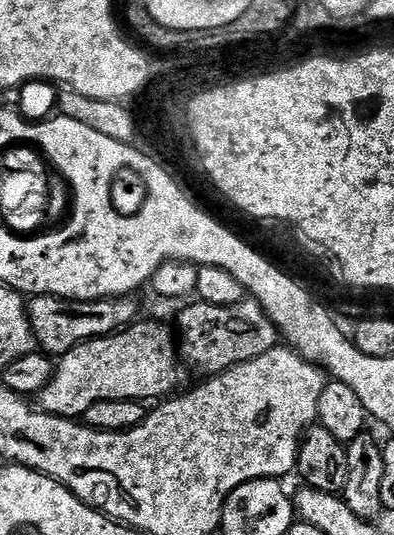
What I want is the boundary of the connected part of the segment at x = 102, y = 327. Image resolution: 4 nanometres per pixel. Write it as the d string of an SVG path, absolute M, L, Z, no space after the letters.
M35 295L28 300L29 320L37 347L50 357L66 355L80 343L92 339L102 339L104 335L115 335L126 327L138 322L136 298L97 299L94 303L84 303L78 299L60 299L54 295Z

